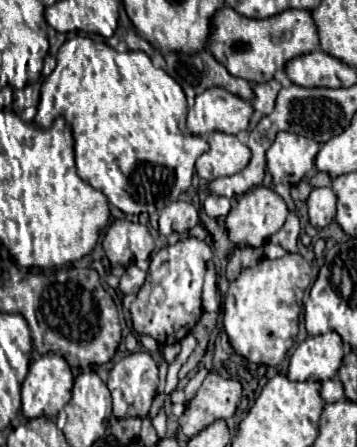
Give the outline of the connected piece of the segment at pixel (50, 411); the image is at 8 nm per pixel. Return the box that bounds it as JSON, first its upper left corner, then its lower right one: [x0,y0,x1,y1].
[22,354,72,418]

